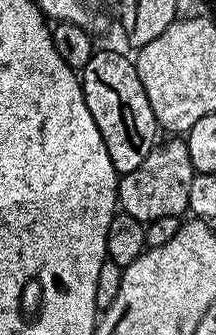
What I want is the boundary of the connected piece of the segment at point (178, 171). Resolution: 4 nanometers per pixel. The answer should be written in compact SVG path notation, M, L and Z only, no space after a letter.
M178 137L167 139L170 139L167 143L159 142L150 150L140 169L132 169L132 173L118 180L119 208L144 224L156 221L156 217L181 216L188 205L188 188L196 172L188 157L185 142Z

